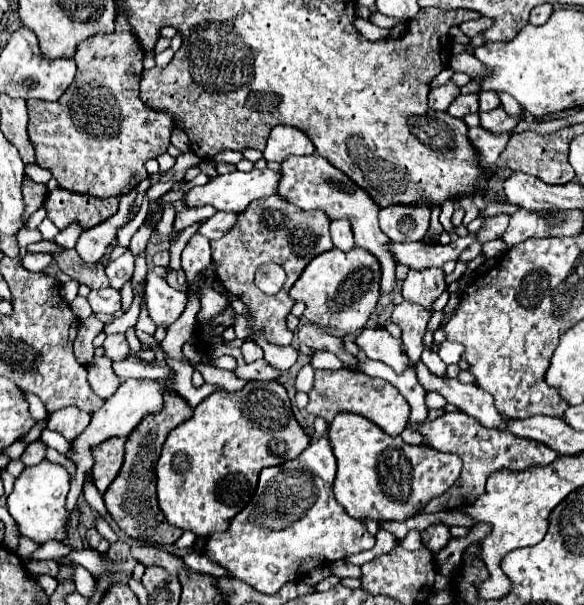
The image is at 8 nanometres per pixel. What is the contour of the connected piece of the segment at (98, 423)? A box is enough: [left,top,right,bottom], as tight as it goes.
[65,378,163,518]

